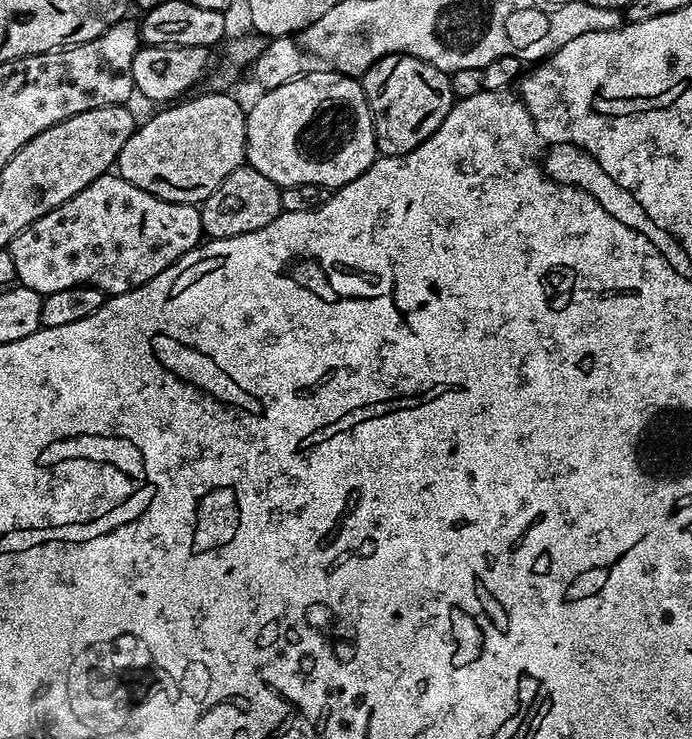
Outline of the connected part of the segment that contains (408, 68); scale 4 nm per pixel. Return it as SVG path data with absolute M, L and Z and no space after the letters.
M401 54L382 58L368 68L362 83L372 115L376 151L380 156L405 156L426 142L426 138L430 138L430 134L442 126L454 103L449 73L413 56Z

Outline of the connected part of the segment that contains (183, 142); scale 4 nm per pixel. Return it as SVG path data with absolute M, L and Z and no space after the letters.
M208 90L205 93L205 96L196 96L193 100L184 98L171 106L161 107L164 109L157 116L150 117L145 124L143 121L122 146L115 162L118 175L166 202L199 205L210 194L214 194L220 183L245 163L248 121L245 105L228 96L232 94L224 90Z

